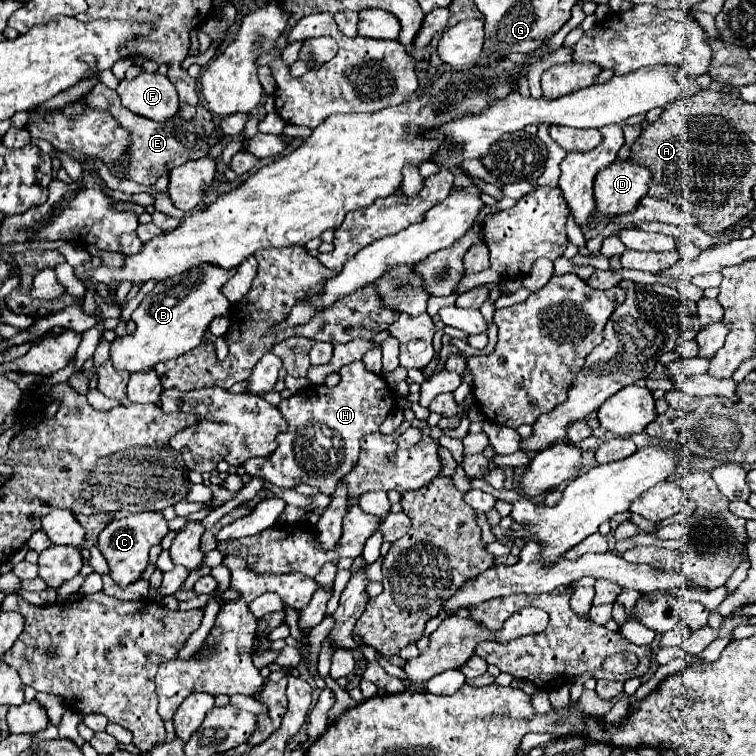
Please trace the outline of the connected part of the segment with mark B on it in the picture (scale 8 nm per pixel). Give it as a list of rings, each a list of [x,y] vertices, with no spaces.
[[[200,265],[196,269],[190,269],[186,273],[180,273],[176,277],[172,277],[170,281],[158,283],[146,297],[144,301],[138,305],[138,309],[132,313],[132,319],[136,323],[136,331],[124,337],[116,337],[110,343],[110,361],[116,369],[120,371],[128,371],[128,373],[142,373],[142,371],[150,371],[154,369],[156,363],[160,361],[170,361],[176,359],[188,351],[192,351],[196,345],[202,343],[202,335],[206,331],[206,327],[210,325],[210,321],[214,317],[222,317],[230,311],[230,303],[226,301],[226,297],[220,291],[220,285],[224,285],[230,277],[234,275],[234,269],[220,269],[216,265]]]

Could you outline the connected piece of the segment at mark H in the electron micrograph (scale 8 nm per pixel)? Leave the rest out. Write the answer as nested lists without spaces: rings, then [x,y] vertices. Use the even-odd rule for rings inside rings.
[[[362,361],[350,363],[340,371],[342,381],[336,387],[326,387],[326,385],[312,385],[288,399],[282,399],[278,403],[280,413],[286,417],[288,421],[288,431],[278,435],[278,449],[270,455],[270,457],[256,457],[256,459],[248,459],[244,463],[244,469],[250,477],[262,477],[278,487],[286,487],[292,489],[300,483],[318,487],[320,493],[324,495],[332,495],[336,485],[352,471],[352,467],[356,465],[356,457],[358,457],[358,443],[364,435],[368,433],[376,433],[380,429],[380,423],[388,417],[388,413],[396,407],[396,393],[386,385],[382,375],[376,375],[372,371],[368,371],[364,367]]]

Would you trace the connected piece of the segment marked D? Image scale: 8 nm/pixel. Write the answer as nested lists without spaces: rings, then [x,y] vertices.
[[[612,163],[600,171],[594,181],[594,201],[598,217],[620,217],[636,209],[638,201],[646,195],[650,171],[632,163]]]

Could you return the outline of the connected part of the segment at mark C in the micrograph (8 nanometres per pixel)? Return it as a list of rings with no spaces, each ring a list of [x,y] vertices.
[[[156,511],[136,513],[136,515],[130,515],[126,519],[118,519],[118,521],[112,521],[110,525],[106,525],[106,529],[98,537],[98,549],[110,567],[110,577],[120,587],[126,587],[126,585],[138,581],[148,565],[150,547],[160,543],[166,533],[168,533],[166,519],[162,517],[162,513],[156,513]]]

